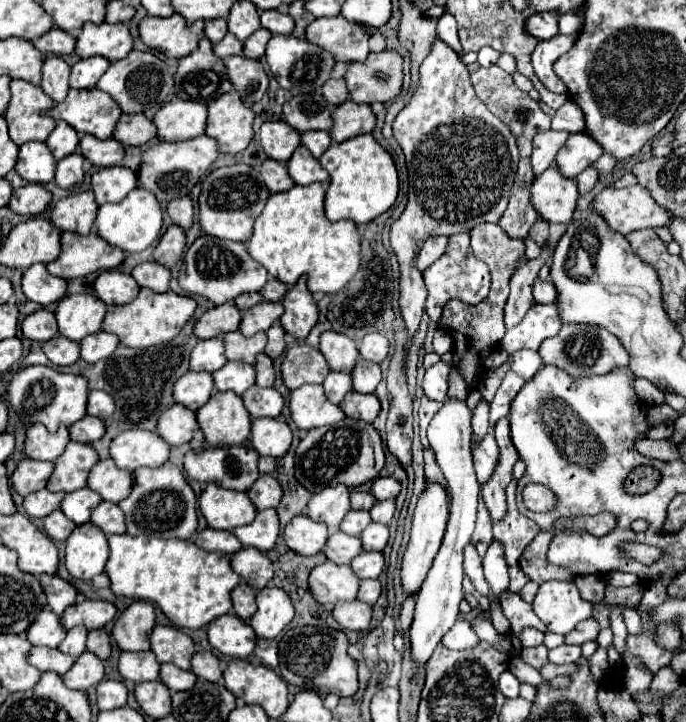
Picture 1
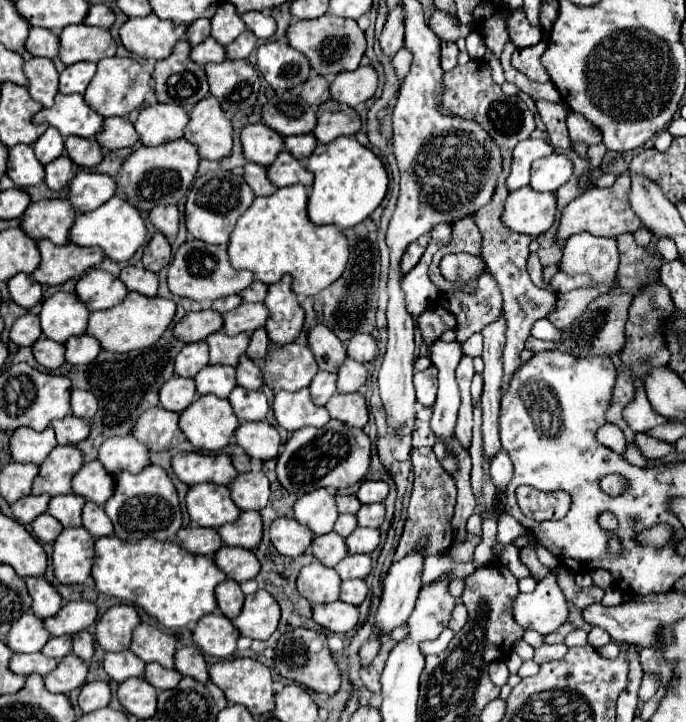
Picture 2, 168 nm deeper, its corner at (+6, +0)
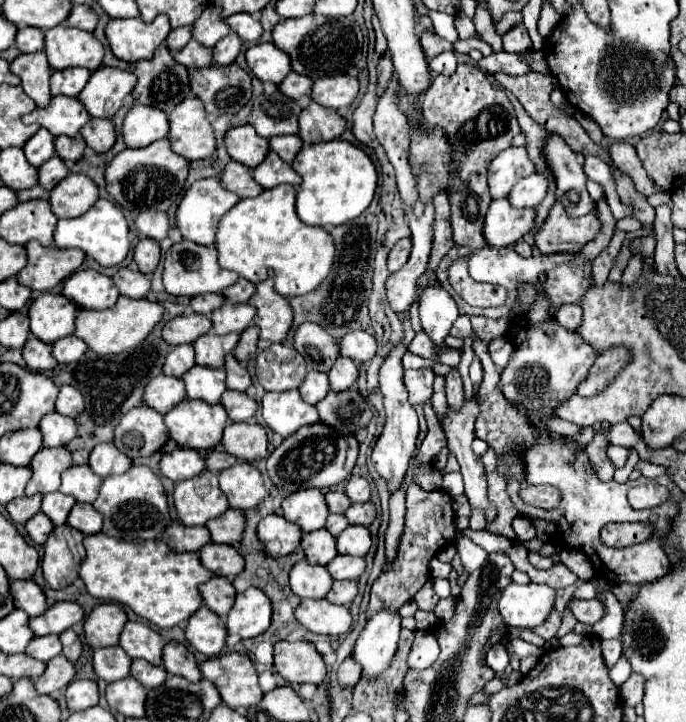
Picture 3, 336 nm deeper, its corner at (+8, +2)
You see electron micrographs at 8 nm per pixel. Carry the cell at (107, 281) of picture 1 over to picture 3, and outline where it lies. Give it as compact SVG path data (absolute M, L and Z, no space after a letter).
M87 269L87 271L73 273L65 281L63 295L69 301L77 303L79 309L103 311L103 309L109 309L115 305L119 291L111 277L105 277L105 275L97 273L95 269Z

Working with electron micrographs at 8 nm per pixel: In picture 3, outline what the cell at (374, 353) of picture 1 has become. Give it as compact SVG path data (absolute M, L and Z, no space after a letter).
M349 331L349 335L345 335L339 341L339 347L341 347L341 355L353 359L357 365L373 359L377 351L375 337L369 335L367 331Z

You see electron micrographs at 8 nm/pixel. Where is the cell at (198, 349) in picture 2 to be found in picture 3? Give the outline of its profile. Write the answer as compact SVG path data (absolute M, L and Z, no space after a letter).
M177 345L171 347L165 363L163 363L163 375L181 377L185 371L189 371L195 365L195 351L191 345Z

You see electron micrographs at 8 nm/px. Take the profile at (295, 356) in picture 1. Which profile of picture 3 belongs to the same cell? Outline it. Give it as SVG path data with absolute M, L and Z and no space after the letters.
M283 343L269 345L257 355L255 375L265 391L289 391L301 387L305 379L305 359Z

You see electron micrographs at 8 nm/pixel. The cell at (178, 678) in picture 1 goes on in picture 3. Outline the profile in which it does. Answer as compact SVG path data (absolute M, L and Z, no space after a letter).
M135 659L131 663L131 677L137 679L145 689L153 689L153 687L165 683L167 671L165 671L165 667L155 667L151 663L145 663L143 659Z

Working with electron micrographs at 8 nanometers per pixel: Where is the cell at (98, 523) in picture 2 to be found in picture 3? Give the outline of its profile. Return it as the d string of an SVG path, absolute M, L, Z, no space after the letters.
M75 503L67 523L75 527L77 531L83 531L83 535L93 535L99 533L103 527L101 513L97 513L89 503Z

